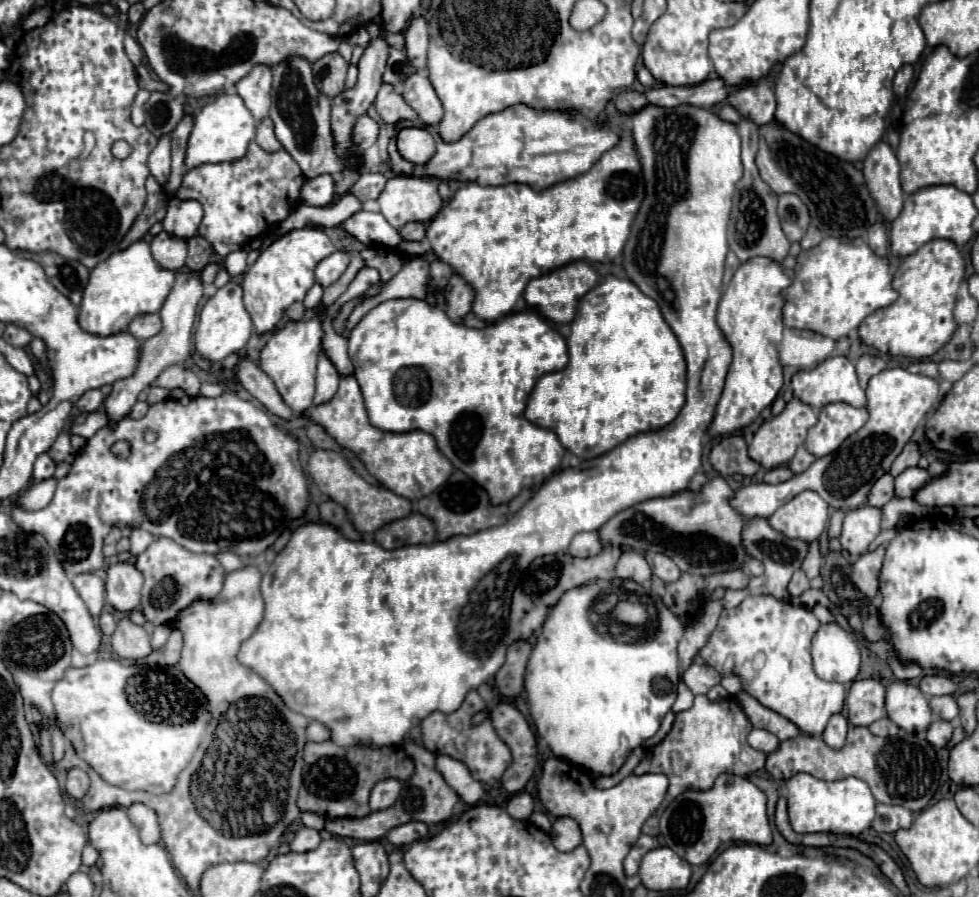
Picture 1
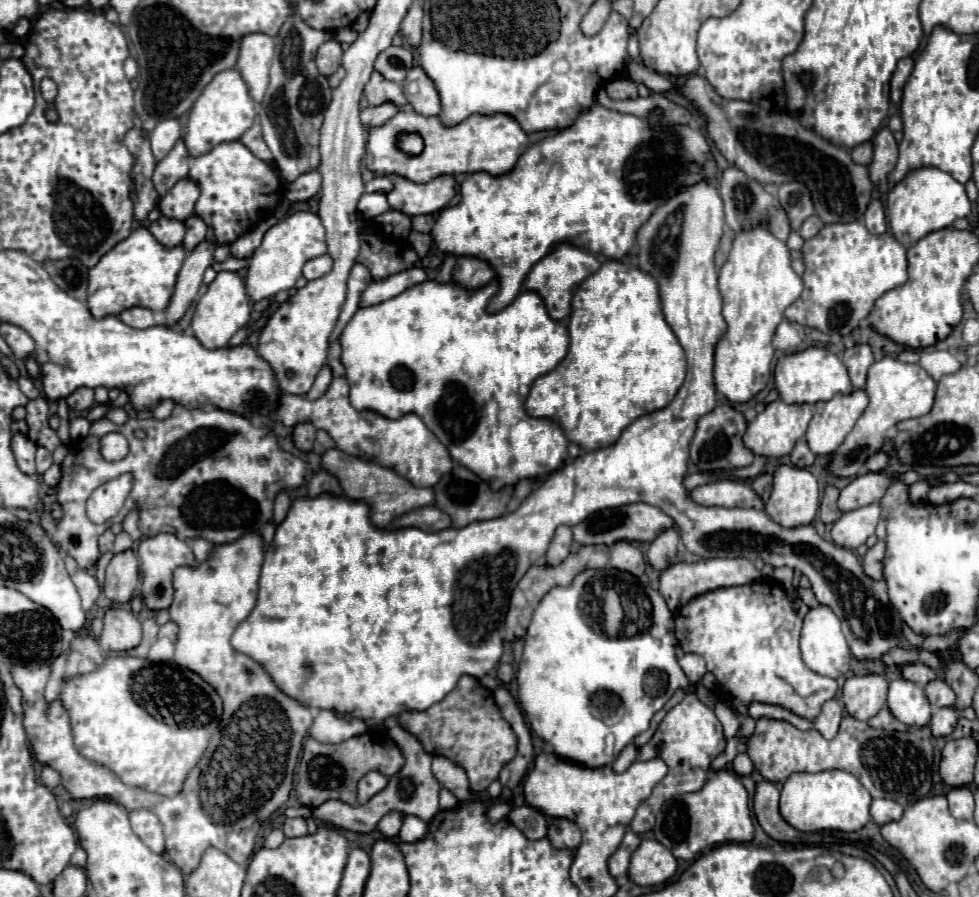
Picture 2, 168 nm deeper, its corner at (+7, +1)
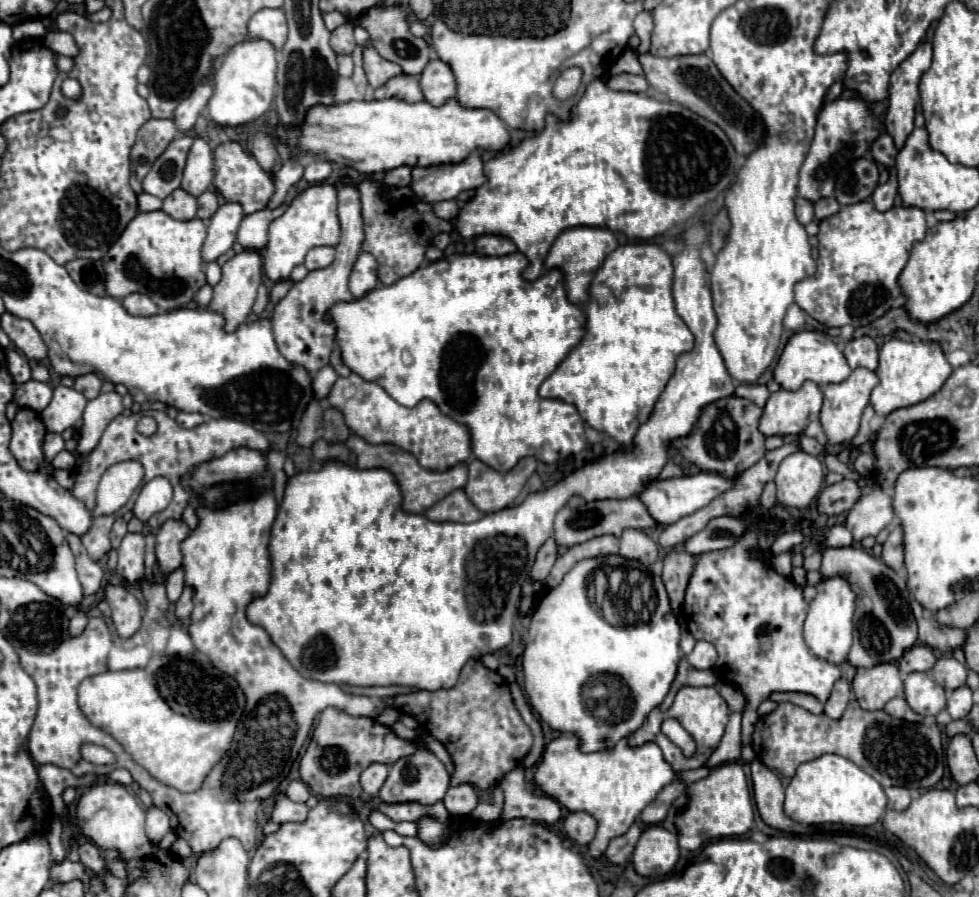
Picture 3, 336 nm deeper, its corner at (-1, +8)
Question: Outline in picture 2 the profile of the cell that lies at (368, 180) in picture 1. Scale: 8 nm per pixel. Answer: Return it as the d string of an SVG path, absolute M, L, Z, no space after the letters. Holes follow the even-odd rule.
M374 176L368 184L366 184L366 192L384 192L388 194L392 190L392 178L390 176Z

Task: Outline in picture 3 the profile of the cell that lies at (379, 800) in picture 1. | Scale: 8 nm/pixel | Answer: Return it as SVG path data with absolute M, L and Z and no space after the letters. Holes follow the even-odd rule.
M372 763L368 769L364 769L364 773L360 775L360 783L362 783L362 789L366 795L370 797L376 797L380 787L384 785L388 777L388 765L382 765L382 763Z

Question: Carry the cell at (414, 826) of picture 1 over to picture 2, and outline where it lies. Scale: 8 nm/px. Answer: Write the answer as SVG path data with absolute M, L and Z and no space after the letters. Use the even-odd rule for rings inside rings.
M390 812L388 816L384 816L384 818L380 820L378 830L380 830L384 836L388 836L388 838L396 838L398 832L400 832L402 822L404 822L404 814L400 814L400 812Z

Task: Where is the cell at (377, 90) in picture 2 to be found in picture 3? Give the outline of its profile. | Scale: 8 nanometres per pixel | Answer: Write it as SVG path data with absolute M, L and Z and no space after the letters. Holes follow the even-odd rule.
M366 47L364 49L364 71L366 71L366 77L370 81L370 85L374 89L382 87L388 79L392 77L398 77L402 75L404 71L400 69L400 65L392 63L392 61L384 61L374 47Z

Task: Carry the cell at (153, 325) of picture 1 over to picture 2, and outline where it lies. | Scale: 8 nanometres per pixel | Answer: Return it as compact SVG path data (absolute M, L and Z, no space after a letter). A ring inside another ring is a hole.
M134 306L134 308L128 308L128 310L120 312L120 320L124 324L132 326L132 328L150 328L150 326L156 326L152 310L142 308L142 306Z

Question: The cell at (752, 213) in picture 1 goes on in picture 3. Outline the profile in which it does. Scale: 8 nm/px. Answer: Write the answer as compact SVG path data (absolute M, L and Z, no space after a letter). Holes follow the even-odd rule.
M796 197L794 203L796 203L794 213L796 213L798 223L800 223L800 225L808 225L808 223L814 219L814 205L812 205L810 201L804 201L802 197Z

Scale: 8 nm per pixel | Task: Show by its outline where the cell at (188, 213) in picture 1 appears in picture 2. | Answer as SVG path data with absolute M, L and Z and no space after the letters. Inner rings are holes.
M186 176L184 180L178 180L172 190L168 190L168 194L158 202L158 208L164 216L186 220L188 216L192 216L198 196L200 196L198 184Z

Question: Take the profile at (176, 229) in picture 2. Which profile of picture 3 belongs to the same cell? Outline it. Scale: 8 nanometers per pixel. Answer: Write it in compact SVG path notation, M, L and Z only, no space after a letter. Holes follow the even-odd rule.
M176 189L176 193L172 193L164 199L162 211L178 221L196 219L196 197L184 193L182 189Z

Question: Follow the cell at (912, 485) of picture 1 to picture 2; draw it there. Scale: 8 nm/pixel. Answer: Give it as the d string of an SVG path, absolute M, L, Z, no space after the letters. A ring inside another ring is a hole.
M872 502L864 508L844 512L832 526L832 540L848 550L862 546L874 534L880 520L880 504Z

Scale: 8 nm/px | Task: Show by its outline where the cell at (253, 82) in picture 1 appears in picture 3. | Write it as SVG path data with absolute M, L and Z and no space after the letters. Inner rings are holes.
M262 9L248 21L248 39L264 39L276 51L282 49L286 35L288 27L282 9Z

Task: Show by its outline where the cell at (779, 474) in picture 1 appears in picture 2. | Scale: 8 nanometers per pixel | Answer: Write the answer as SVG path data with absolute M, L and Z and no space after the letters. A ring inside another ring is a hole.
M760 474L758 478L752 480L752 490L766 502L772 490L772 474Z

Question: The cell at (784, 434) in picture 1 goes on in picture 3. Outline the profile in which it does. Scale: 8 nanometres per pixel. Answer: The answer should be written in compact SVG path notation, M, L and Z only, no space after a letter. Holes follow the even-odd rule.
M806 381L798 391L780 389L770 395L758 429L764 437L800 435L818 419L820 407L822 391L812 381Z

